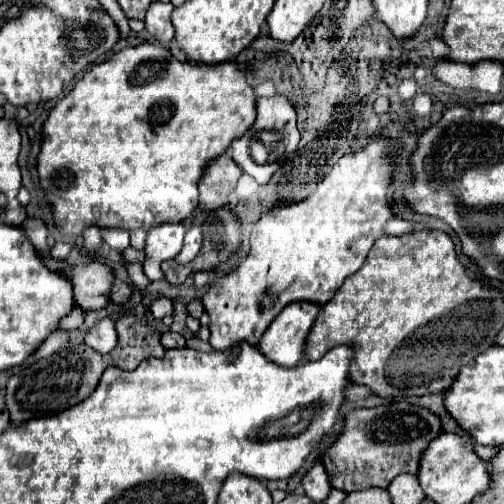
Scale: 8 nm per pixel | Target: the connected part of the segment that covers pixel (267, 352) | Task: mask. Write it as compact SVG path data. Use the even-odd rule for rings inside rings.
M295 302L287 306L287 310L283 310L283 314L279 314L275 322L271 322L267 334L263 334L263 338L259 340L259 350L263 350L263 356L271 358L271 362L279 362L279 366L297 366L305 356L305 340L319 314L319 308L321 306L313 306L311 302Z

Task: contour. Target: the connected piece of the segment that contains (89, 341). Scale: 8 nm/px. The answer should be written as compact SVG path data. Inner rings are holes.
M103 318L95 326L91 326L85 332L85 344L89 348L97 350L99 354L109 354L117 344L117 332L115 332L113 320L111 318Z

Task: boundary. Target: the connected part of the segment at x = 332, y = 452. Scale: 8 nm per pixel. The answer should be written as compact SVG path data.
M389 402L377 408L349 410L343 416L343 428L337 440L321 454L333 488L355 492L365 488L387 488L403 472L415 474L421 452L441 434L441 420L425 408L409 402Z

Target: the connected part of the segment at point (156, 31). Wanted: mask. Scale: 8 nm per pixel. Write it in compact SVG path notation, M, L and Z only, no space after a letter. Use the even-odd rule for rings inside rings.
M153 2L145 16L145 30L155 38L157 44L169 46L173 40L173 26L171 26L171 2Z

